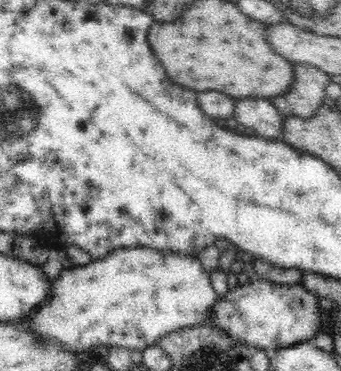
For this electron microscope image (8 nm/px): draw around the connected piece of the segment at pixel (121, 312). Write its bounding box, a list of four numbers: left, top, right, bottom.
[20,247,218,351]

